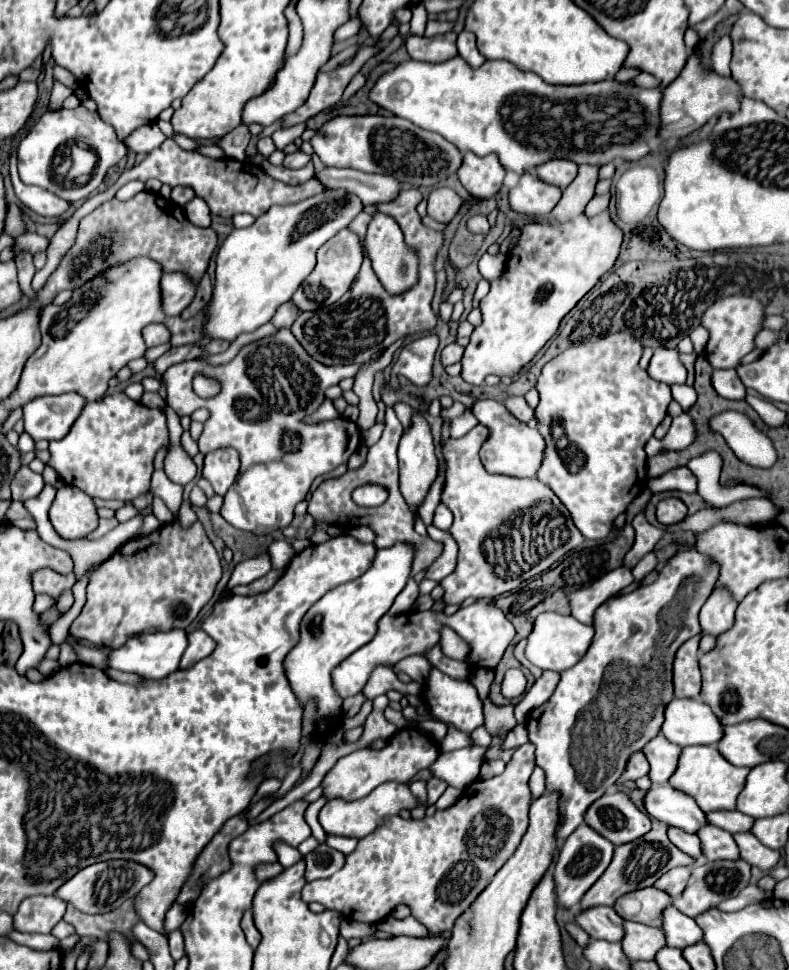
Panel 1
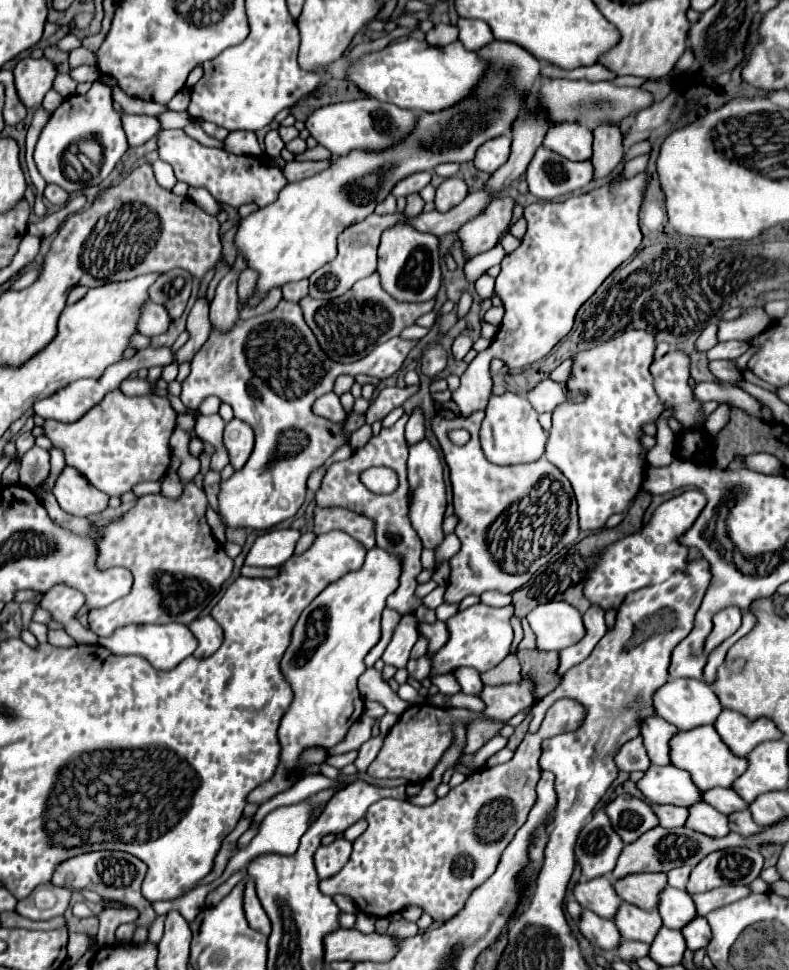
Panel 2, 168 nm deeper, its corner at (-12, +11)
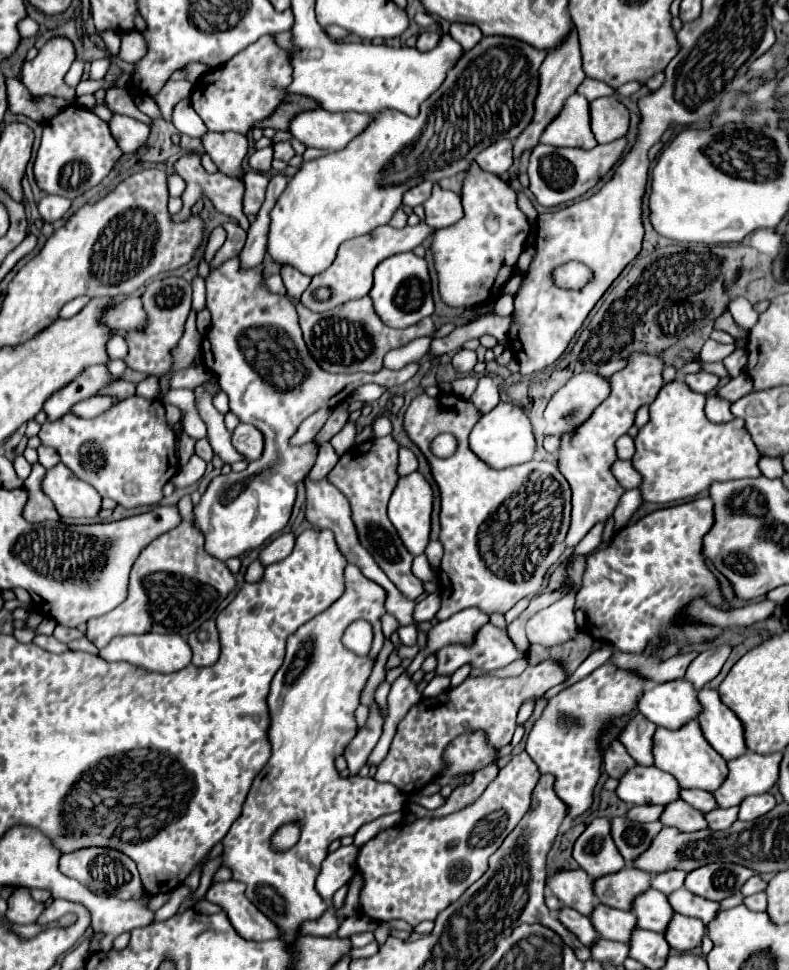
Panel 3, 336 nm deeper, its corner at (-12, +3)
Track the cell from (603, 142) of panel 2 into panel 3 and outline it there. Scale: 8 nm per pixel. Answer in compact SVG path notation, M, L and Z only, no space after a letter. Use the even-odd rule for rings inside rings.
M600 97L590 103L590 125L598 143L612 143L614 139L626 135L628 131L628 109L624 103L612 97Z

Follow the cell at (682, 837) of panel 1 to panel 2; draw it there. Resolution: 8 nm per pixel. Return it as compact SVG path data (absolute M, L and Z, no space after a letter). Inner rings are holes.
M652 805L658 821L662 827L682 827L686 821L686 807L676 807L676 805Z

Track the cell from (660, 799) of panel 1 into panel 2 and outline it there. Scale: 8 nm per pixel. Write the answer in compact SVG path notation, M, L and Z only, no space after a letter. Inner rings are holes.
M650 765L642 779L636 783L636 787L642 791L646 801L650 803L670 803L670 805L682 805L688 807L696 801L700 801L700 791L690 779L690 773L674 767L674 765Z

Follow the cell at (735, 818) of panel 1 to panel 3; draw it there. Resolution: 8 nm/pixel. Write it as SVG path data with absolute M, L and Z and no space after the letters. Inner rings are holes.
M682 789L682 791L680 791L680 799L684 799L686 803L690 803L694 809L698 809L698 811L702 811L702 813L710 813L712 809L718 809L716 799L714 799L712 793L708 793L708 791Z

